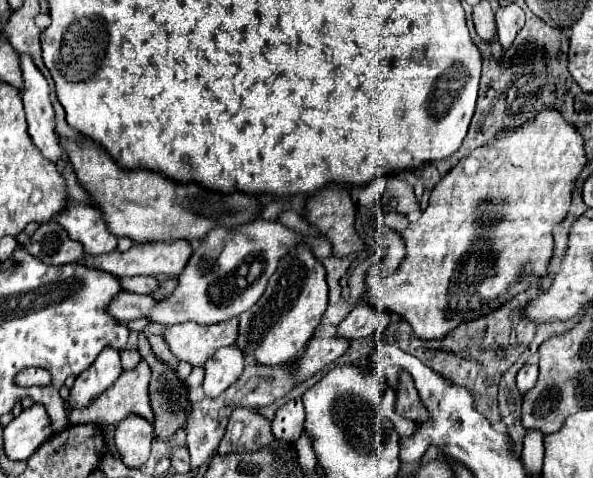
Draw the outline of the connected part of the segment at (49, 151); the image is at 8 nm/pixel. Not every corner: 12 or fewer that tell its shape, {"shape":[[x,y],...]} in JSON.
{"shape":[[19,54],[29,136],[45,158],[59,162],[55,112],[45,76]]}

